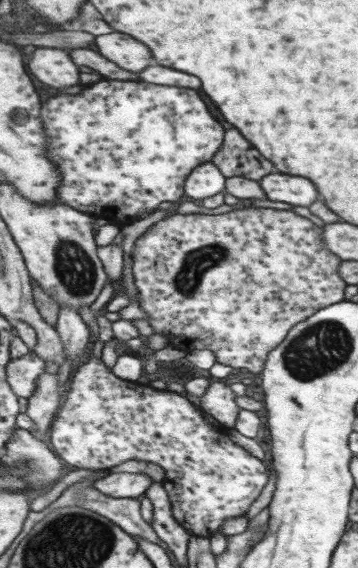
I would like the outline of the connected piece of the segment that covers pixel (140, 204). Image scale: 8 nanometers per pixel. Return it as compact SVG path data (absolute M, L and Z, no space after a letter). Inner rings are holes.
M99 80L97 84L90 85L91 88L83 90L81 94L73 96L73 94L61 94L51 98L45 106L43 106L43 124L47 124L47 156L51 156L51 160L55 160L59 172L63 174L61 180L61 188L58 190L58 200L63 204L69 204L75 210L81 212L95 212L95 218L107 218L113 224L118 226L129 225L140 219L145 214L151 214L158 210L163 202L177 202L186 195L186 180L190 174L199 166L212 162L215 154L221 149L224 143L225 128L221 126L221 122L211 114L207 102L199 96L197 90L191 88L179 88L179 86L157 86L157 84L149 84L149 82L123 82L123 80Z

